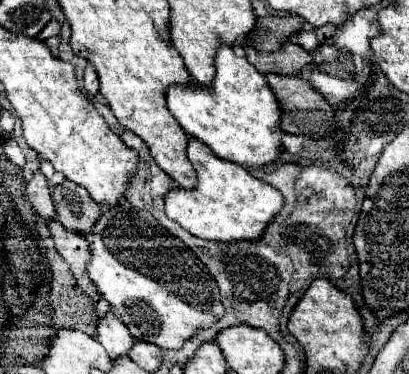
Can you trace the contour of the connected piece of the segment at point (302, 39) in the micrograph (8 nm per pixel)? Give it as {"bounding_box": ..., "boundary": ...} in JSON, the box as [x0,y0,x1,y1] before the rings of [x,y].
{"bounding_box":[291,24,335,52],"boundary":[[[327,24],[327,28],[307,28],[303,32],[299,32],[299,36],[293,36],[291,42],[299,44],[301,48],[305,48],[307,52],[313,52],[317,46],[321,46],[327,38],[331,38],[335,34],[335,28],[331,28]]]}

